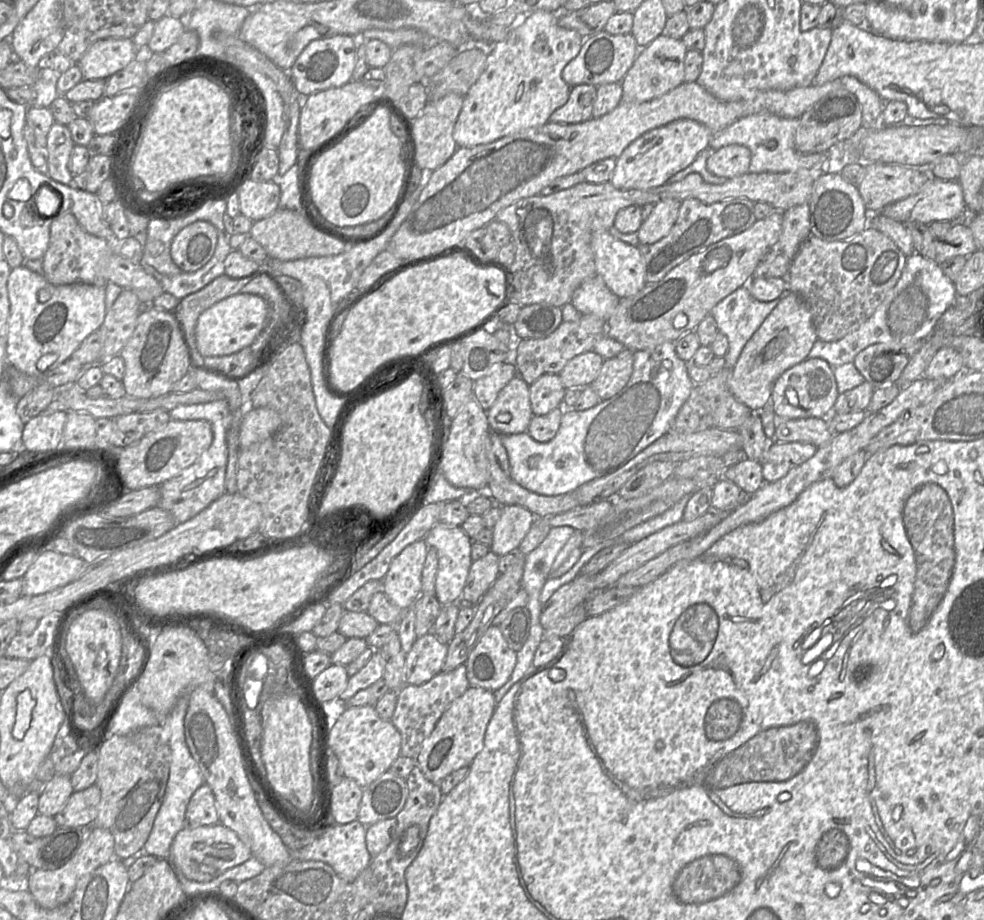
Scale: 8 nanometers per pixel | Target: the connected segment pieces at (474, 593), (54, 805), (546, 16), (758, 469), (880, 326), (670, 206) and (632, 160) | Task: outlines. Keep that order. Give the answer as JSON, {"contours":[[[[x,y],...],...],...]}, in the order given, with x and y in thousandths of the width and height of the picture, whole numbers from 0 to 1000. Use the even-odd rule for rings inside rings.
{"contours":[[[[497,599],[492,605],[481,610],[468,648],[468,657],[484,658],[496,643],[508,625],[507,605]]],[[[57,840],[40,863],[39,885],[56,888],[75,861],[72,843]]],[[[546,11],[518,30],[516,40],[496,53],[494,73],[472,104],[459,149],[465,160],[500,155],[512,148],[551,137],[577,109],[579,95],[571,85],[573,73],[583,64],[595,41],[569,29],[566,14]]],[[[758,497],[740,508],[735,518],[750,527],[757,539],[766,537],[777,525],[773,503]]],[[[928,275],[910,312],[899,322],[888,341],[871,359],[849,372],[830,368],[820,389],[834,389],[847,400],[867,395],[870,386],[887,374],[925,376],[939,371],[953,354],[960,338],[973,322],[970,308],[964,304],[949,284]]],[[[682,216],[665,222],[663,230],[647,251],[649,264],[665,265],[676,258],[688,239],[691,221]]],[[[691,129],[663,140],[634,162],[626,172],[619,198],[629,207],[658,207],[675,201],[681,192],[699,182],[715,162],[721,161],[723,143],[714,135]]]]}

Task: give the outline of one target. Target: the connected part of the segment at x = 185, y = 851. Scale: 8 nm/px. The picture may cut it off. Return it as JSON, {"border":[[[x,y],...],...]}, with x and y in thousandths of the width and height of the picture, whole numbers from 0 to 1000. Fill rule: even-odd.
{"border":[[[221,895],[213,898],[189,897],[178,909],[170,935],[176,940],[179,950],[186,950],[190,955],[200,959],[212,959],[255,932],[254,923],[242,908],[225,895]]]}

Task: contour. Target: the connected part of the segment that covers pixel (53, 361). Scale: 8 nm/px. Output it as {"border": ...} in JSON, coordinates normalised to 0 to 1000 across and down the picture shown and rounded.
{"border":[[[21,288],[11,292],[7,316],[10,329],[7,392],[28,408],[54,402],[69,391],[107,347],[107,312],[84,308],[54,310],[44,298]]]}

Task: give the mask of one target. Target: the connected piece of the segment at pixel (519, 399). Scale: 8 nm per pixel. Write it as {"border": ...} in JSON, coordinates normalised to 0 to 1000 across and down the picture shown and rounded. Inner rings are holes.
{"border":[[[524,408],[506,428],[500,442],[494,447],[500,470],[506,473],[520,473],[536,470],[543,450],[540,445],[538,418]]]}

